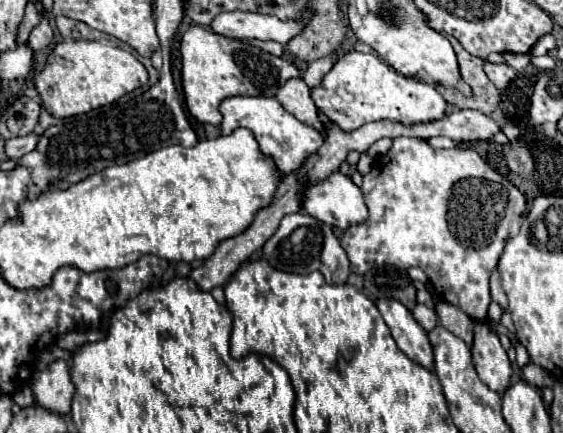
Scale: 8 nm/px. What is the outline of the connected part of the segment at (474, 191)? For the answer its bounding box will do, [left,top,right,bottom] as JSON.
[340,137,526,321]

